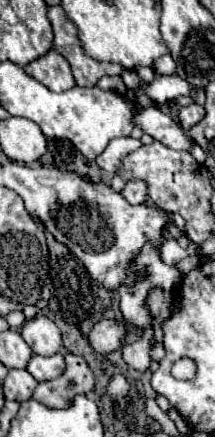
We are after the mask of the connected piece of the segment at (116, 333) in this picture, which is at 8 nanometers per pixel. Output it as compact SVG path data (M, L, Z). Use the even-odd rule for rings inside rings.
M99 320L89 332L89 342L95 352L109 354L123 346L123 338L129 332L129 326L119 320Z

